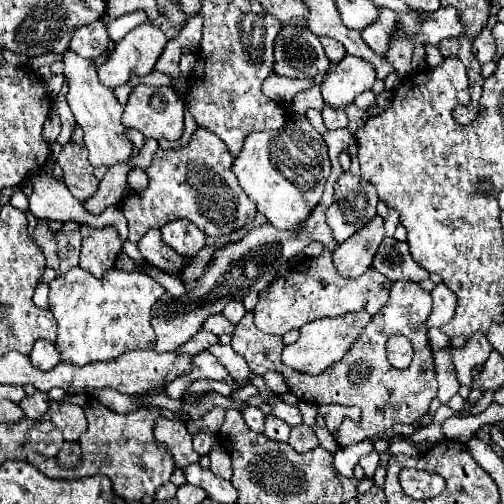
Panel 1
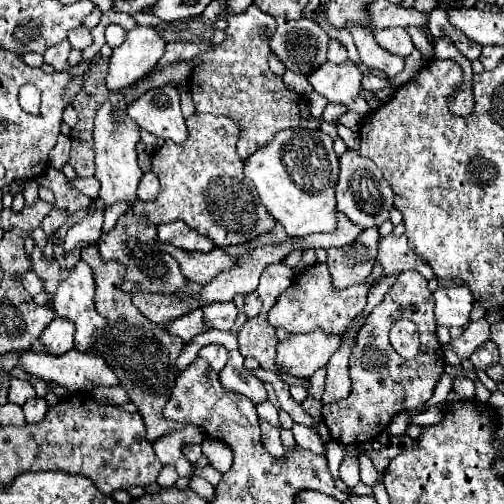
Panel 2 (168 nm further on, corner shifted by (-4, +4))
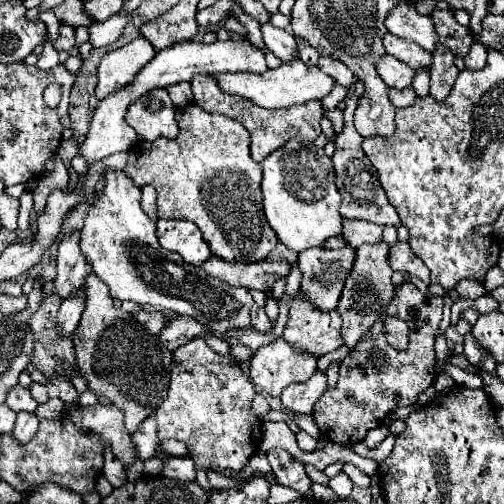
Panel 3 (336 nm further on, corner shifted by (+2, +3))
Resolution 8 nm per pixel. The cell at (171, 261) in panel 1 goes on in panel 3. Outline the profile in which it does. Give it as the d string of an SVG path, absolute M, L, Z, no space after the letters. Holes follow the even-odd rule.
M212 256L208 262L202 264L202 268L208 272L208 276L216 276L232 286L244 286L248 290L260 290L266 292L266 288L272 288L276 280L282 280L290 274L288 262L226 262L218 256Z

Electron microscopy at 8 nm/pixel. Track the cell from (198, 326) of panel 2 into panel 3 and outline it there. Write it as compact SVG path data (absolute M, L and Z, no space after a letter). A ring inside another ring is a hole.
M142 310L142 312L134 312L132 314L148 332L152 332L152 334L158 334L164 326L166 326L166 316L162 314L162 312L146 312L146 310Z

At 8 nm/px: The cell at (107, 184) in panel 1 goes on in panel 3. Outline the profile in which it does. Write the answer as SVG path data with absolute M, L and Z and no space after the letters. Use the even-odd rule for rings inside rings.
M72 232L62 238L58 248L58 276L54 280L54 294L66 298L72 290L86 284L86 276L92 272L90 264L84 260L80 250L80 234Z

